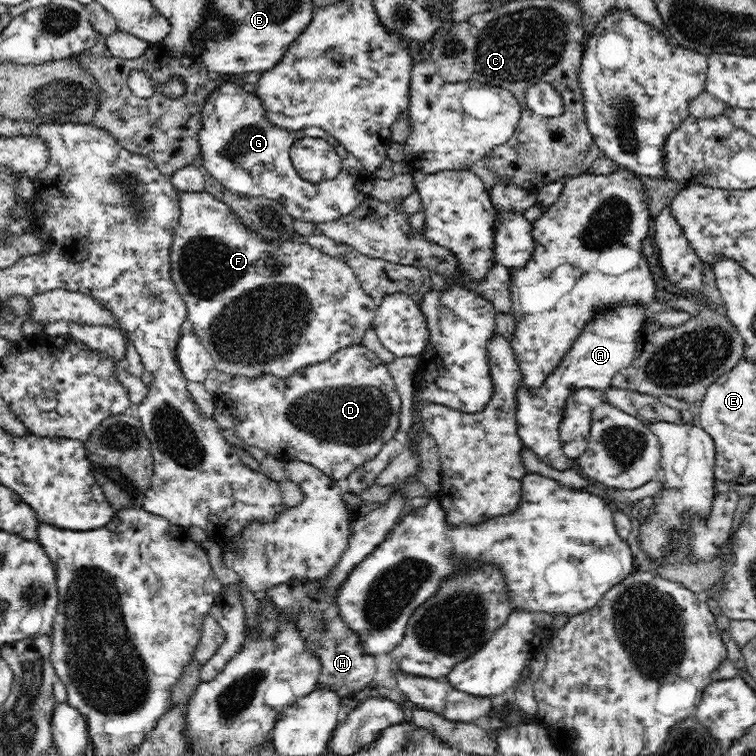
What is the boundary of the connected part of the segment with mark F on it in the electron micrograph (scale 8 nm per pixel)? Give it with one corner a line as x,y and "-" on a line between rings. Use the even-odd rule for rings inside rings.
205,190
201,193
180,193
179,209
180,214
174,223
175,233
171,246
171,277
180,296
184,299
187,320
192,322
194,333
211,354
217,371
234,377
240,375
254,378
268,374
278,378
288,378
302,367
327,361
337,351
363,342
364,331
373,324
378,302
362,288
355,272
343,259
324,254
321,250
310,246
306,238
300,234
290,242
266,239
261,234
251,231
227,204

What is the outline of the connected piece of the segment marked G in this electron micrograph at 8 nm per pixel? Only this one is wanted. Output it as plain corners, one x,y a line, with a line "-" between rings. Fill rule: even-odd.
228,82
220,85
208,98
205,104
203,127
199,130
199,145
202,152
197,163
203,168
204,173
214,177
218,183
226,187
230,192
242,197
264,197
270,200
280,201
290,216
295,220
311,223
328,223
340,219
354,208
362,204
373,189
372,174
364,168
358,159
345,149
331,134
318,127
289,131
268,122
265,117
265,107
258,95
246,91
236,82
-
304,137
323,138
327,140
337,151
341,158
341,172
332,181
323,181
312,184
302,180
298,176
296,168
291,163
289,150
291,144

